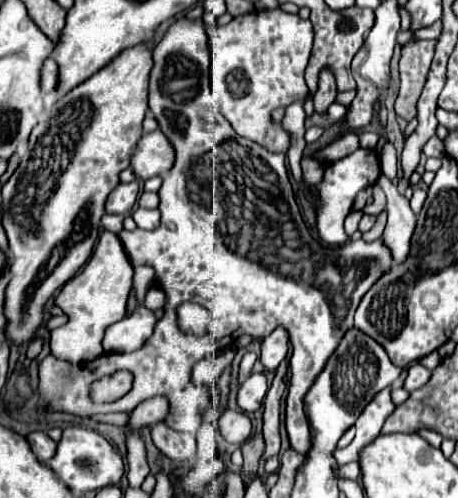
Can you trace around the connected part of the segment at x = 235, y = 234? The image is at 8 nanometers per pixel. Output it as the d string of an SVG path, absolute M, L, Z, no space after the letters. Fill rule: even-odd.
M179 19L165 33L163 41L153 51L155 67L151 71L149 83L149 109L153 111L159 129L169 139L175 149L175 163L163 175L163 183L159 189L159 211L161 225L153 231L121 231L119 239L127 245L127 255L133 265L147 263L155 269L155 281L165 291L167 301L163 307L163 317L157 321L151 341L147 341L141 349L131 353L103 353L93 361L75 365L69 361L55 359L53 355L43 357L39 363L39 395L41 401L37 409L71 413L77 417L93 417L101 413L117 413L117 411L133 411L141 401L165 395L171 403L173 413L183 413L187 407L197 413L205 413L205 403L217 408L217 389L215 383L196 386L189 383L193 365L203 359L209 351L219 347L219 341L233 343L241 335L265 337L275 327L287 327L293 345L293 367L289 379L289 395L285 401L285 429L291 443L291 449L297 453L307 453L311 445L309 423L303 411L303 397L313 385L313 377L321 373L329 353L337 347L337 341L345 335L345 329L353 327L353 313L361 301L361 297L369 291L369 285L391 267L391 253L379 241L347 241L339 247L323 247L315 241L307 231L297 231L291 227L291 207L297 207L295 195L289 183L285 157L281 153L269 153L253 141L235 135L229 121L217 109L217 103L209 93L209 41L203 19ZM185 301L193 301L211 311L211 323L203 337L191 337L179 331L177 327L177 307ZM333 305L345 307L347 313L343 319L333 319ZM117 369L129 369L135 375L133 389L113 401L113 403L93 403L89 399L89 387L93 381L101 379L107 373L115 373Z

